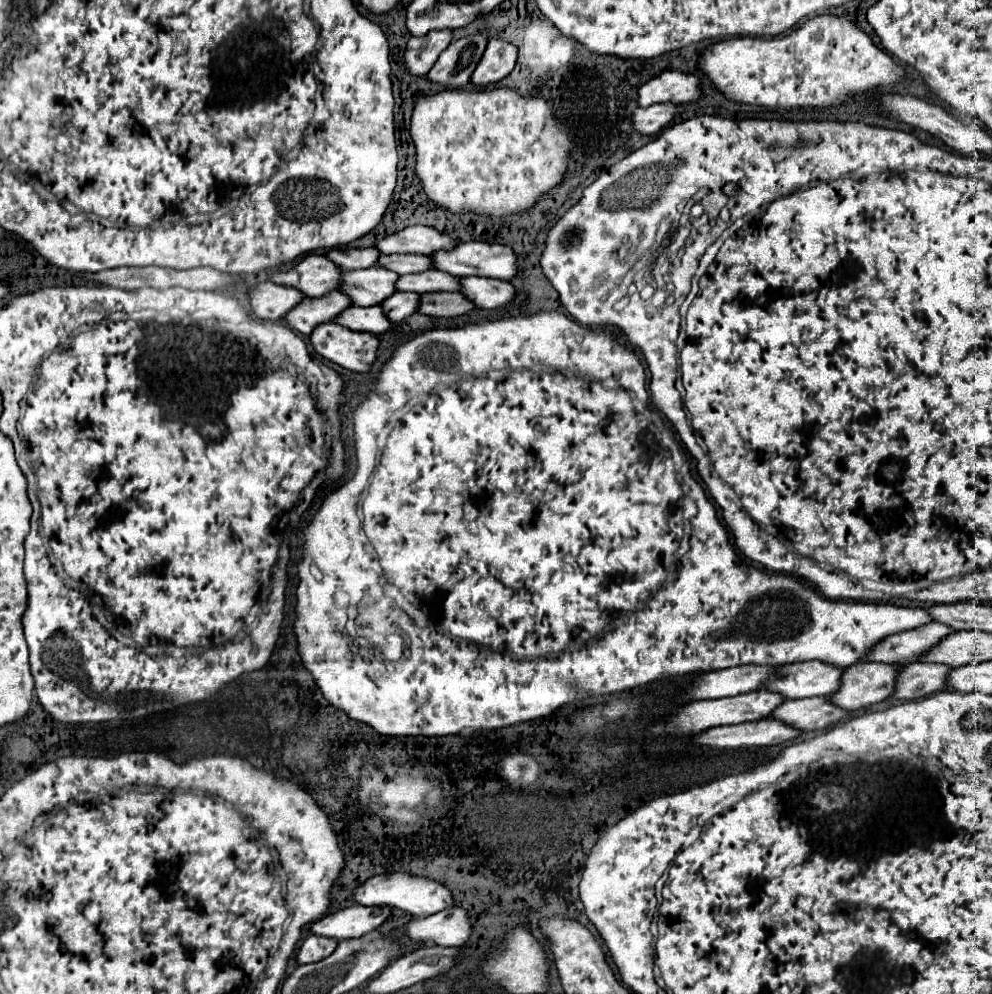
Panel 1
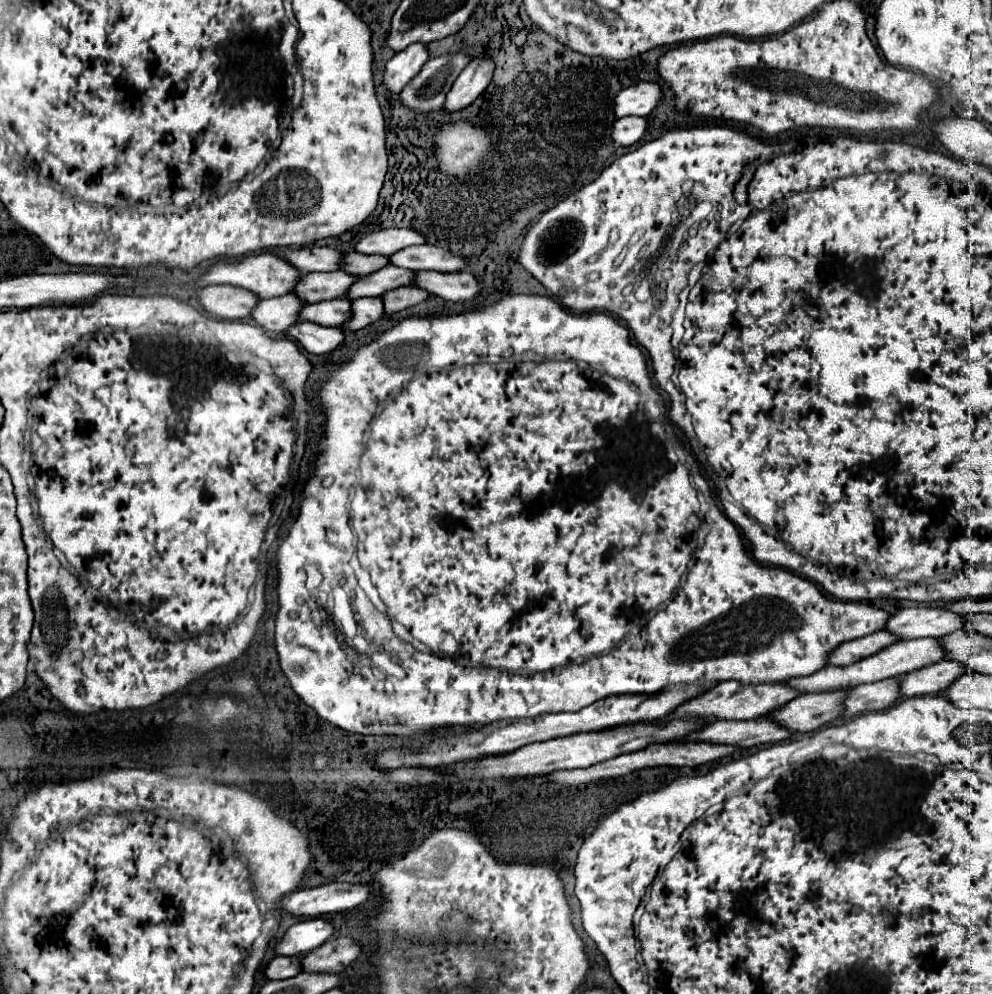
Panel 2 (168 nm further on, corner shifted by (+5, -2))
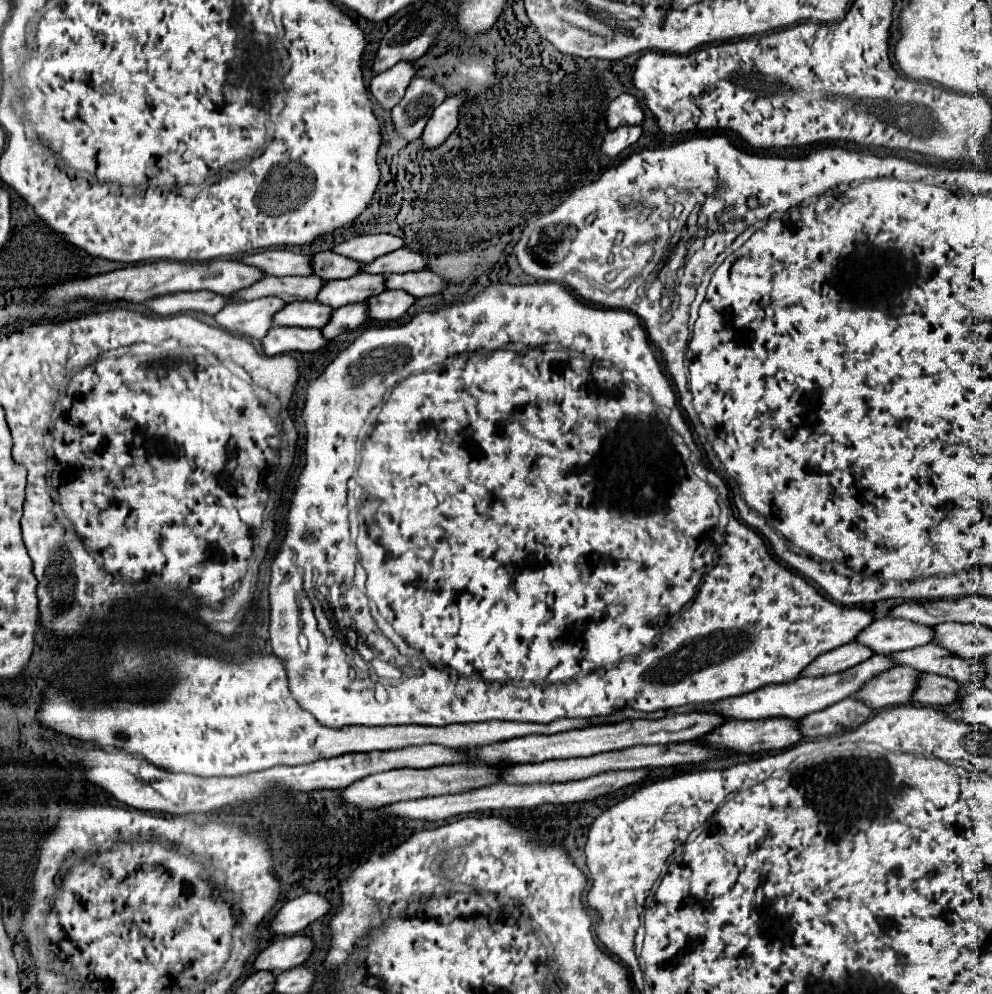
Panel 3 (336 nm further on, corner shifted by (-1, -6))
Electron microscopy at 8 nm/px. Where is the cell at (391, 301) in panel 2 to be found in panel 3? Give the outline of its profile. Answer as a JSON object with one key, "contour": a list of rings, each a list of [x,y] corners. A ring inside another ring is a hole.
{"contour":[[[385,290],[379,296],[373,296],[371,302],[367,302],[367,314],[371,320],[389,322],[401,318],[407,308],[415,302],[407,292],[403,290]]]}

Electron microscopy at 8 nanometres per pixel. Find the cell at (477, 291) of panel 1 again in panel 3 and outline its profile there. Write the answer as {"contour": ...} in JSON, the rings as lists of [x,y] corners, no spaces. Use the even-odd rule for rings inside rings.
{"contour":[[[431,270],[407,272],[407,274],[391,274],[385,278],[387,290],[405,290],[415,298],[437,294],[445,288],[445,280]]]}

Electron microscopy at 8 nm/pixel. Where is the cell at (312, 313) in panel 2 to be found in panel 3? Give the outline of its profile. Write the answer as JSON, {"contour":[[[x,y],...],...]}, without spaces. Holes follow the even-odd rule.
{"contour":[[[291,302],[273,314],[275,326],[323,328],[329,322],[331,308],[319,302]]]}

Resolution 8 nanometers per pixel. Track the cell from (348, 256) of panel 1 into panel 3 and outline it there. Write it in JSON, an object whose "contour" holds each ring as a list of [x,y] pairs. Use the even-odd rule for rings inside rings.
{"contour":[[[267,250],[243,256],[239,262],[259,268],[265,276],[309,276],[305,272],[311,272],[311,258],[291,250]]]}

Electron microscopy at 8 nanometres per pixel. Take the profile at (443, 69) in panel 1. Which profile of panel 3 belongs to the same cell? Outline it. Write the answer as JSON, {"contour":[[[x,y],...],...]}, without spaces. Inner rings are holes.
{"contour":[[[413,78],[401,102],[391,110],[395,132],[405,140],[417,140],[437,104],[447,98],[445,90],[433,80]]]}

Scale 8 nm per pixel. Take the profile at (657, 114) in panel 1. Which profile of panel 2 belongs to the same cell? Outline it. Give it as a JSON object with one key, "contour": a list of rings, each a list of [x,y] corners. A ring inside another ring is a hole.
{"contour":[[[627,116],[627,118],[615,120],[611,138],[619,146],[633,146],[643,138],[645,132],[647,132],[647,118]]]}

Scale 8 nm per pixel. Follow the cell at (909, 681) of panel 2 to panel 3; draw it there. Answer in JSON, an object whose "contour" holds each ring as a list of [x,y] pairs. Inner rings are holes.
{"contour":[[[895,666],[867,680],[867,684],[863,684],[863,688],[859,688],[859,692],[853,696],[859,698],[859,702],[871,706],[873,710],[907,704],[911,702],[911,694],[917,686],[917,676],[919,672],[913,668]]]}

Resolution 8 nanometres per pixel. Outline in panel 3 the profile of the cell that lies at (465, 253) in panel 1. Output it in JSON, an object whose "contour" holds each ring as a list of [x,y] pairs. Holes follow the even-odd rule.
{"contour":[[[399,248],[395,252],[389,252],[387,256],[379,256],[379,260],[373,260],[363,266],[363,272],[369,274],[393,274],[393,272],[417,272],[425,268],[425,258],[409,248]]]}

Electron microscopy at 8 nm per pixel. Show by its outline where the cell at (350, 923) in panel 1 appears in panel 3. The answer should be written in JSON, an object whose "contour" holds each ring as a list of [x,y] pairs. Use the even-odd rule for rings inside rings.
{"contour":[[[287,936],[271,942],[253,960],[253,970],[267,970],[279,974],[283,970],[301,966],[313,950],[313,942],[307,936]]]}

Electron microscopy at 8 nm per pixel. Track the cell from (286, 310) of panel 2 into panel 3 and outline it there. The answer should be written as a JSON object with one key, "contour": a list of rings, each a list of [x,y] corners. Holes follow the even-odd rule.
{"contour":[[[259,298],[251,302],[231,302],[221,308],[213,318],[215,322],[235,334],[249,338],[263,338],[273,326],[273,312],[281,310],[285,304],[279,298]]]}

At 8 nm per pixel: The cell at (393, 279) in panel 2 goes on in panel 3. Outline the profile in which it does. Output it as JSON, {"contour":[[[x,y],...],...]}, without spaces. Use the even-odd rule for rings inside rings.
{"contour":[[[359,272],[343,280],[329,280],[319,290],[317,302],[327,304],[331,308],[341,308],[345,304],[355,304],[355,302],[367,302],[371,296],[377,296],[385,290],[383,282],[385,276],[375,276],[365,272]]]}

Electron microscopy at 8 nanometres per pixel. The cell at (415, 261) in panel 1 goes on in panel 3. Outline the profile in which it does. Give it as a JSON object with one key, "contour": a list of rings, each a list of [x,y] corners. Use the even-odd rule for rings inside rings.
{"contour":[[[319,252],[311,258],[311,268],[313,274],[323,278],[323,280],[335,280],[335,278],[347,278],[347,276],[355,276],[361,270],[363,264],[345,258],[341,254],[335,252]]]}

